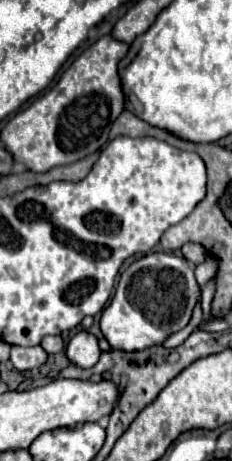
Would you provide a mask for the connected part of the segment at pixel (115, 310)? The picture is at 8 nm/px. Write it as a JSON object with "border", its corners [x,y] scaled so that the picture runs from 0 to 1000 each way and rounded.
{"border":[[[647,549],[526,592],[474,662],[440,675],[440,722],[474,753],[509,761],[569,766],[690,748],[724,727],[810,705],[853,644],[862,618],[836,605],[828,570],[750,549]]]}

